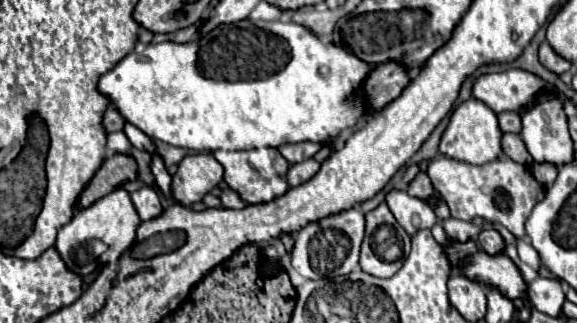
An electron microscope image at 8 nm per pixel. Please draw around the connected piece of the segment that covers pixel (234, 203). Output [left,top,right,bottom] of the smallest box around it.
[220,183,246,209]

